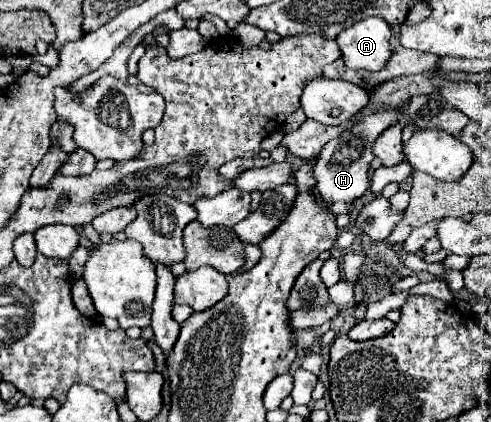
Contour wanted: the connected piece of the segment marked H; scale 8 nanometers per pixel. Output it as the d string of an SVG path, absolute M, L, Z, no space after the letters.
M400 109L374 111L366 117L362 117L360 121L356 121L350 129L346 129L346 133L340 133L340 137L334 137L332 141L328 141L324 145L324 149L320 151L320 155L316 159L316 165L314 165L314 175L316 175L316 181L318 181L316 191L322 195L322 199L354 203L358 197L364 195L364 191L370 187L368 167L374 159L372 145L380 137L382 131L396 125L400 119L402 119Z

